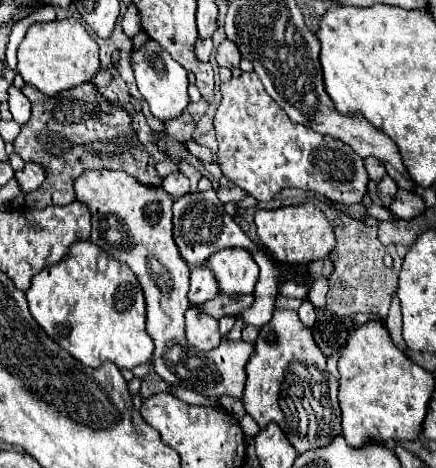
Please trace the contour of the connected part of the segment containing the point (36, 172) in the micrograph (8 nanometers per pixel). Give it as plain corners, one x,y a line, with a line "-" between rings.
26,162
24,170
16,172
16,178
24,192
32,192
32,190
38,190
42,186
42,182
46,180
46,170
42,168
42,164

